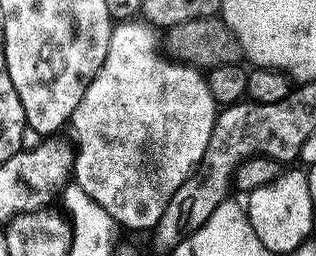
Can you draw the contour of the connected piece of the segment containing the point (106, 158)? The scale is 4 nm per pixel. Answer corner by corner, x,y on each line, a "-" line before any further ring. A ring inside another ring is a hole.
120,22
113,27
106,62
90,82
70,121
80,143
74,183
98,206
108,204
116,168
124,170
124,124
126,128
138,126
142,142
140,156
166,156
166,170
174,172
182,182
203,160
214,130
218,105
210,94
205,73
171,59
159,60
155,56
155,34
144,22
-
168,108
174,122
166,118

